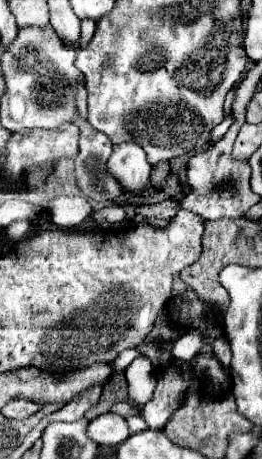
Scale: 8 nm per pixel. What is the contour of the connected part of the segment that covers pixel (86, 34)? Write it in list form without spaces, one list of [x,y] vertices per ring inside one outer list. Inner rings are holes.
[[[84,20],[84,22],[82,22],[82,36],[80,36],[80,46],[82,46],[82,48],[86,48],[88,42],[92,40],[94,28],[96,28],[96,24],[94,24],[92,20]]]

